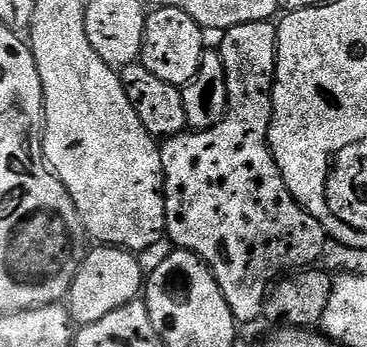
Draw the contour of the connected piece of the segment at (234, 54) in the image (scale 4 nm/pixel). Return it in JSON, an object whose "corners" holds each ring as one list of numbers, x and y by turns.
{"corners":[[274,20,262,21,261,23,241,23,232,29,222,30,223,37,217,42,217,48,221,55,221,63,225,63,225,87,229,87,229,103,227,104,227,114,217,127,200,129,198,131,184,131,178,133,176,137,168,137,161,145,161,167,163,168,163,198,165,199,165,219,167,220,167,231,165,236,170,239,172,246,177,249,188,249,203,260,215,275,215,281,221,287,221,295,225,295,225,303,229,303,229,311,235,316,236,322,260,320,263,317,263,302,266,301,268,293,273,286,284,275,292,271,302,271,314,266,315,261,324,256,329,244,329,238,321,223,313,219,302,207,295,202,295,196,289,191,281,171,271,154,271,144,267,142,269,127,271,126,271,116,273,115,273,99,271,92,275,86,275,68,277,67,277,39,279,30]]}

